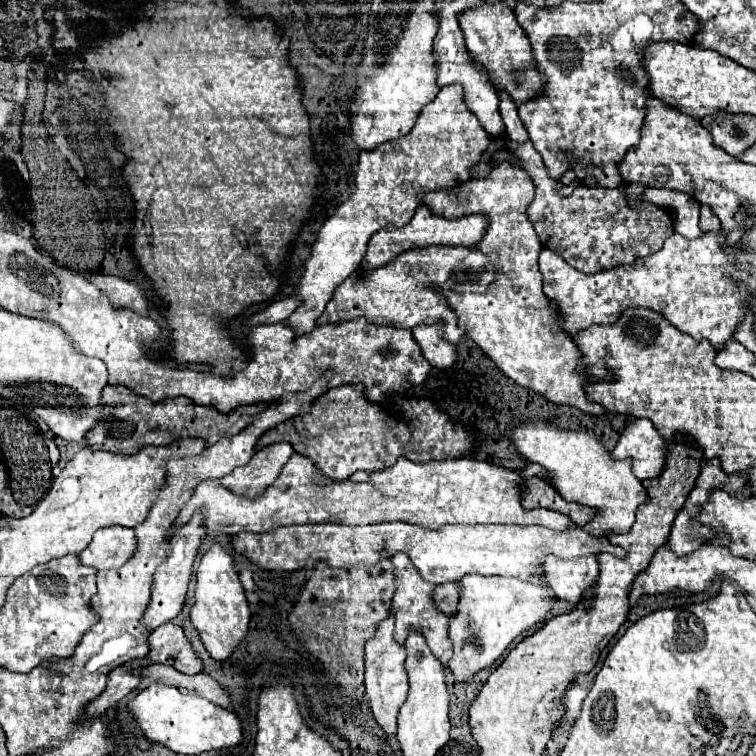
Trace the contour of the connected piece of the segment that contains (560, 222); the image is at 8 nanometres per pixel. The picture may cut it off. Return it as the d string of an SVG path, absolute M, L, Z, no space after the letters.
M492 137L488 149L480 155L480 161L470 169L470 179L488 177L490 171L504 161L524 169L534 181L536 193L528 205L528 219L534 225L534 231L538 233L542 245L558 253L578 271L598 273L624 263L634 263L638 257L658 251L662 247L662 241L674 233L672 219L662 207L648 201L628 205L628 197L624 197L624 193L618 189L574 189L572 195L560 197L556 179L548 175L542 155L534 149L530 139L526 143L518 143L510 137Z

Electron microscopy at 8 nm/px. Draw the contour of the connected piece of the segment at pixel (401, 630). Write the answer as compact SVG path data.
M404 553L392 555L390 561L394 563L394 573L396 573L396 593L394 593L394 599L392 599L392 611L394 611L394 617L396 617L396 631L394 633L396 633L398 641L404 643L410 629L416 629L426 637L432 653L436 657L442 657L442 653L446 649L450 649L452 645L450 645L450 639L448 639L448 617L442 611L438 611L438 605L432 599L432 593L434 593L436 585L430 583L430 581L424 581L420 577L420 573L414 569L412 561Z

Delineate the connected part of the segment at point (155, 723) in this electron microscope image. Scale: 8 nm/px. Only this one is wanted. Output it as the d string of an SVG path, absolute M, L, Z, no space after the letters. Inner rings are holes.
M148 685L128 703L128 713L134 717L134 723L146 739L184 755L198 755L210 749L224 749L242 741L242 725L232 711L218 707L206 699L184 695L170 685Z

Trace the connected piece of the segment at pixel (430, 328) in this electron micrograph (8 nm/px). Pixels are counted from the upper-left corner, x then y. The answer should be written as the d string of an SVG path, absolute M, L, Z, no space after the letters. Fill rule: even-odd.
M444 323L438 325L418 325L412 329L412 335L416 343L422 349L422 355L430 361L432 367L446 369L452 367L456 357L458 357L458 345L450 343L442 337L444 333Z

